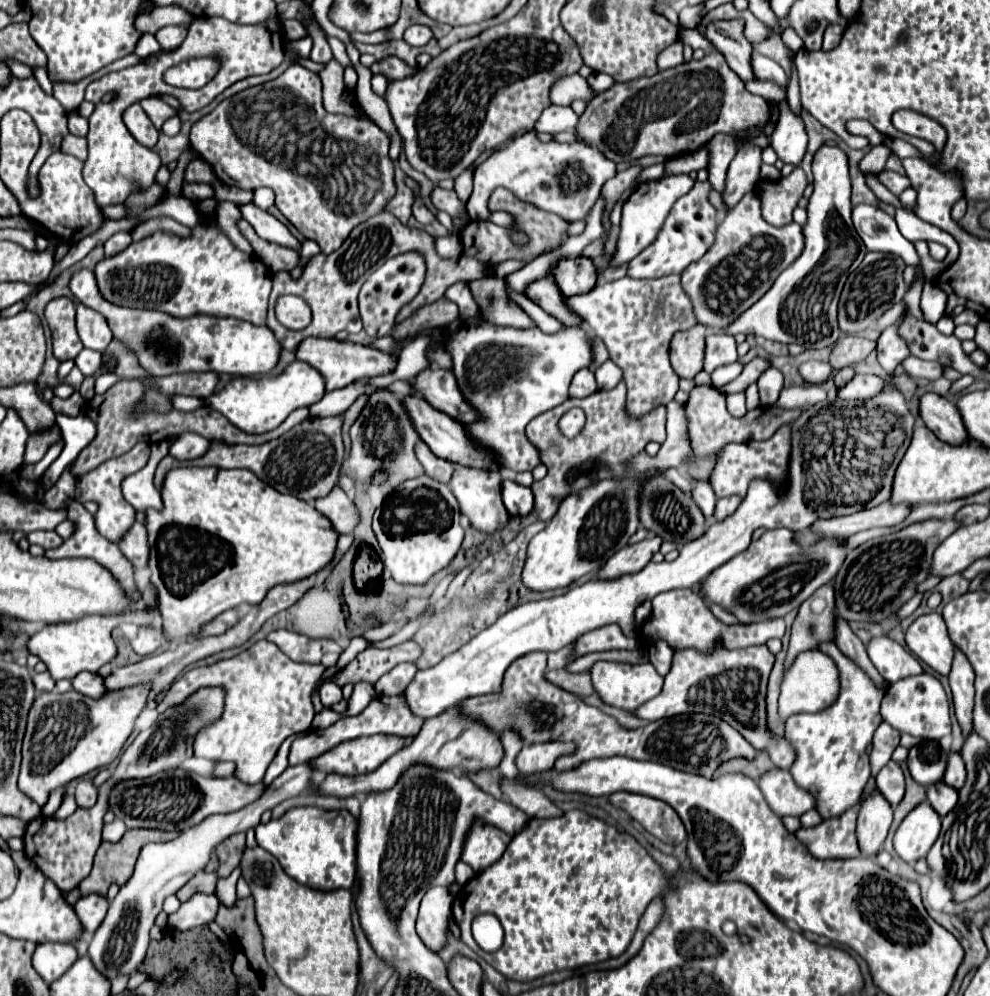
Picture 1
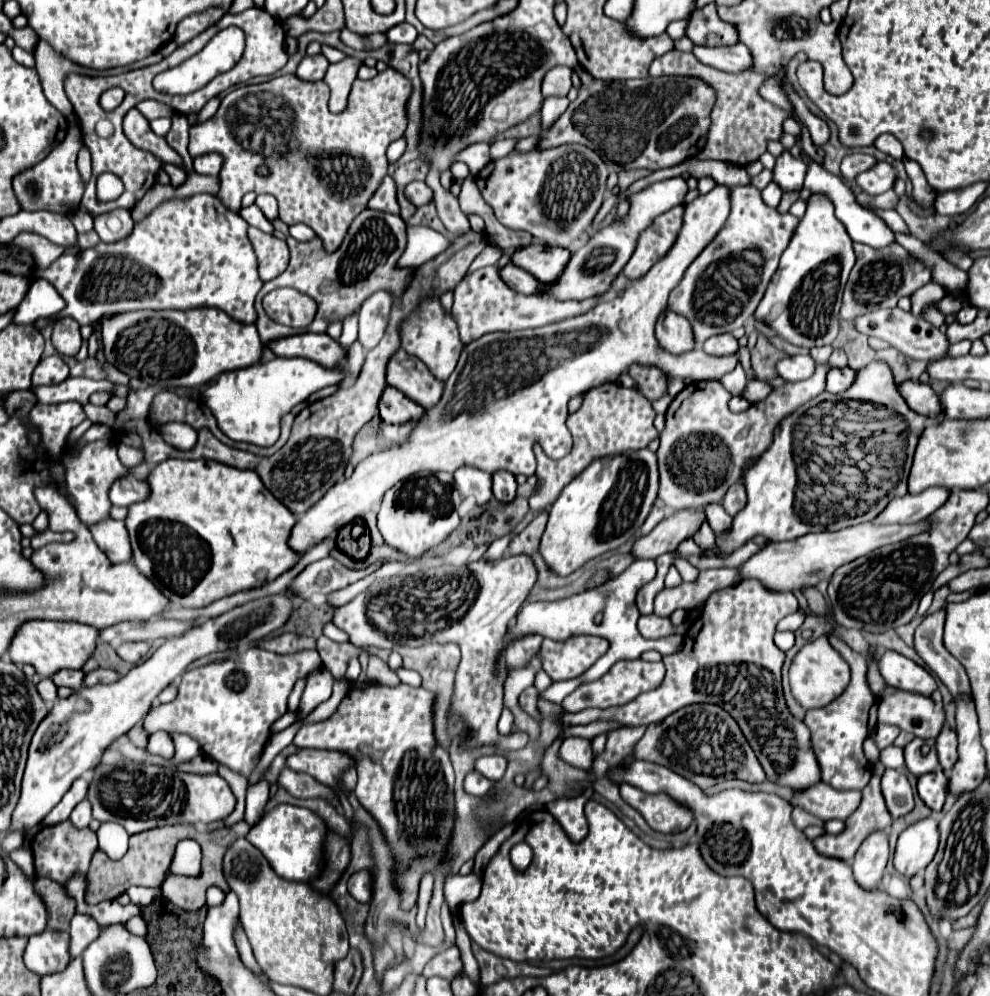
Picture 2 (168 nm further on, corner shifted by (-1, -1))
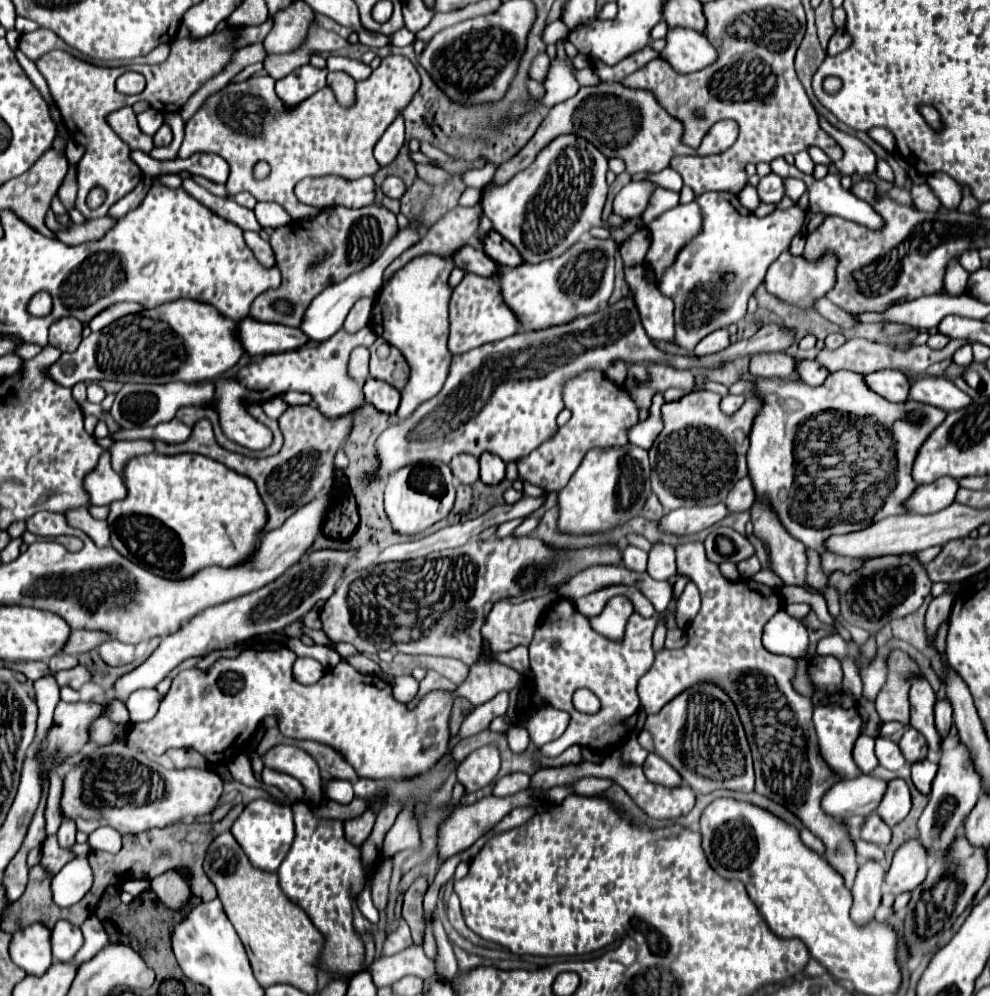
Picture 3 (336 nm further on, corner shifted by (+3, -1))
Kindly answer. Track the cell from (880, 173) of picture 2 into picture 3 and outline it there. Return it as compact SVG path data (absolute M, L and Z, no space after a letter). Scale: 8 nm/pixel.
M820 117L820 125L844 149L844 157L834 163L842 175L854 175L854 173L858 173L860 177L866 177L866 175L872 175L876 171L878 157L874 155L874 151L868 145L864 145L860 139L856 139L852 135L846 135L846 133L838 131L824 117Z

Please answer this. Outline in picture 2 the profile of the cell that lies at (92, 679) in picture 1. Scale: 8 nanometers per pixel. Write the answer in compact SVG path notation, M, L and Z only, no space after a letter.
M58 671L58 675L52 675L50 677L54 681L56 687L72 687L72 689L78 689L82 685L82 679L84 679L84 673L82 671Z

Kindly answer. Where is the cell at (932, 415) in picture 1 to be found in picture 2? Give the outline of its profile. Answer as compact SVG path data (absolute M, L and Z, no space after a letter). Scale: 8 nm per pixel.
M908 379L902 381L898 385L900 395L906 399L908 407L920 415L932 417L934 421L942 421L942 407L940 407L940 399L938 395L932 391L932 387L928 383L916 381L916 379Z

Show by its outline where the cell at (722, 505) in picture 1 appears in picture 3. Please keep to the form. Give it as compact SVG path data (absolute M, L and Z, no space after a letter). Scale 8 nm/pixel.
M744 477L730 489L730 493L726 497L726 507L730 513L742 513L754 505L754 499L756 499L756 495L752 489L752 483L748 477Z

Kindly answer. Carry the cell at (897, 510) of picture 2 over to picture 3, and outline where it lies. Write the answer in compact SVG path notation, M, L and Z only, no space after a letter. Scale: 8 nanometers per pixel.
M938 479L926 487L916 487L916 491L906 499L906 503L902 503L902 507L906 513L936 513L954 503L956 491L956 479Z

